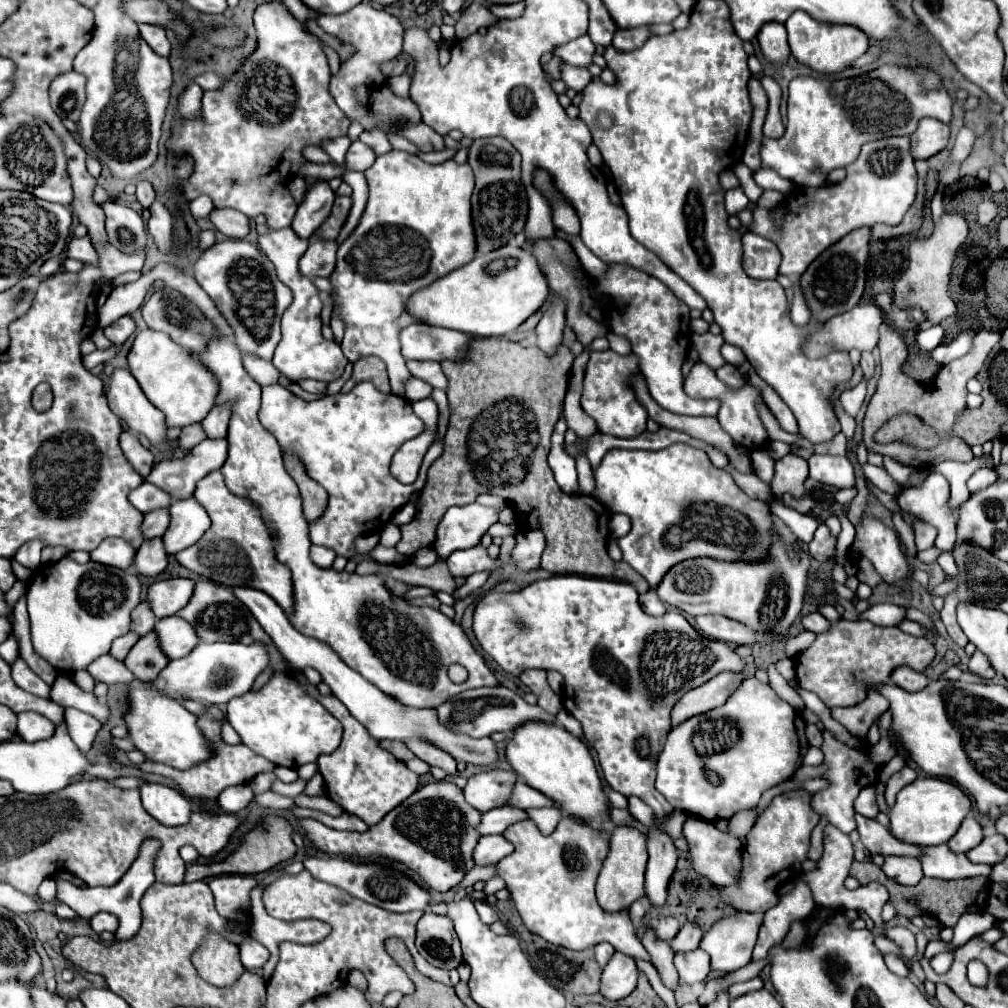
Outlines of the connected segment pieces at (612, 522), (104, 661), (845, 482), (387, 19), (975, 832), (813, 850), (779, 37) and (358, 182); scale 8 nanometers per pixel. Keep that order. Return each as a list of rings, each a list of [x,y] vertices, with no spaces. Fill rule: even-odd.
[[[614,514],[611,516],[608,524],[610,530],[610,536],[619,539],[629,531],[631,523],[629,523],[629,517],[624,514]]]
[[[103,655],[103,657],[95,659],[95,661],[87,667],[87,671],[91,673],[91,677],[93,677],[95,681],[103,681],[103,683],[107,683],[107,685],[111,685],[111,683],[131,683],[131,681],[135,679],[135,677],[131,675],[131,671],[129,671],[123,663],[113,661],[111,655]]]
[[[811,455],[809,463],[809,477],[824,485],[837,486],[837,489],[851,489],[855,487],[853,467],[847,457],[839,455]]]
[[[359,3],[357,7],[353,7],[351,11],[343,13],[343,15],[321,15],[317,19],[317,23],[321,25],[323,31],[341,37],[341,41],[347,41],[351,45],[355,45],[355,55],[347,61],[341,61],[341,69],[337,75],[331,77],[331,95],[337,101],[339,109],[349,117],[349,119],[357,119],[361,121],[361,125],[365,129],[375,129],[375,119],[371,117],[367,107],[359,107],[355,101],[355,93],[353,87],[355,85],[367,85],[377,89],[381,85],[381,81],[385,79],[383,73],[379,71],[379,65],[383,61],[393,59],[395,55],[401,53],[401,45],[403,45],[403,27],[399,23],[397,17],[385,13],[385,11],[377,11],[373,9],[369,3]]]
[[[965,817],[959,831],[947,841],[947,847],[953,853],[967,853],[975,845],[979,845],[981,839],[983,839],[983,831],[981,831],[979,823],[973,817]]]
[[[821,819],[819,825],[813,829],[811,833],[811,847],[809,847],[809,853],[807,853],[807,859],[811,861],[819,861],[821,853],[823,853],[823,827],[827,825],[827,819]]]
[[[767,23],[759,35],[759,47],[763,57],[773,65],[783,65],[789,59],[789,45],[787,45],[787,31],[781,23]]]
[[[347,171],[347,173],[343,173],[343,181],[349,183],[351,189],[353,189],[353,195],[351,195],[351,197],[353,197],[353,209],[351,209],[351,213],[349,213],[343,229],[341,229],[343,233],[337,237],[337,243],[341,243],[341,239],[347,237],[347,235],[345,235],[347,231],[353,231],[353,229],[357,227],[357,223],[359,223],[363,211],[365,211],[367,197],[369,197],[369,187],[367,187],[367,181],[365,181],[365,175],[363,175],[363,173]]]

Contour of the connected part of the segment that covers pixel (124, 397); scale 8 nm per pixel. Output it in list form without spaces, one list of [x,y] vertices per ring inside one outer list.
[[[117,367],[107,379],[107,401],[111,411],[133,431],[143,433],[163,453],[171,453],[173,447],[165,439],[167,427],[163,425],[163,413],[147,401],[139,383],[129,369]]]

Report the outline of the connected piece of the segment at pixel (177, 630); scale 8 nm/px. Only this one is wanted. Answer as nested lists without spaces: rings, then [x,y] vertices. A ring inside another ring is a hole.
[[[175,615],[159,619],[153,631],[157,635],[159,649],[169,659],[185,657],[199,643],[195,633],[191,633],[191,625],[187,625],[187,621]]]

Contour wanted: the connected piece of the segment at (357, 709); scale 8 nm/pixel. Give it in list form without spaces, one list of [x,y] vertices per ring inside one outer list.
[[[233,589],[235,597],[245,603],[249,607],[249,611],[255,615],[255,619],[259,621],[259,625],[265,629],[265,633],[271,637],[273,645],[279,649],[279,653],[289,661],[289,665],[297,671],[303,671],[305,667],[313,667],[321,673],[323,681],[331,687],[333,695],[349,709],[349,713],[371,733],[371,737],[375,737],[377,741],[381,739],[391,739],[391,741],[409,741],[409,739],[423,739],[435,747],[439,747],[441,751],[449,753],[455,761],[463,761],[467,765],[475,765],[475,767],[489,767],[493,765],[499,755],[497,755],[497,745],[491,737],[469,737],[465,733],[455,733],[453,729],[445,727],[435,709],[417,709],[417,707],[409,707],[403,705],[399,701],[395,701],[393,697],[381,693],[373,683],[369,683],[367,679],[363,679],[363,675],[359,675],[357,671],[353,671],[349,665],[345,665],[343,661],[339,661],[339,657],[335,657],[335,653],[329,649],[329,645],[323,645],[321,641],[307,637],[303,633],[299,633],[289,621],[287,615],[281,607],[277,607],[277,603],[267,597],[267,593],[261,593],[257,589]]]

